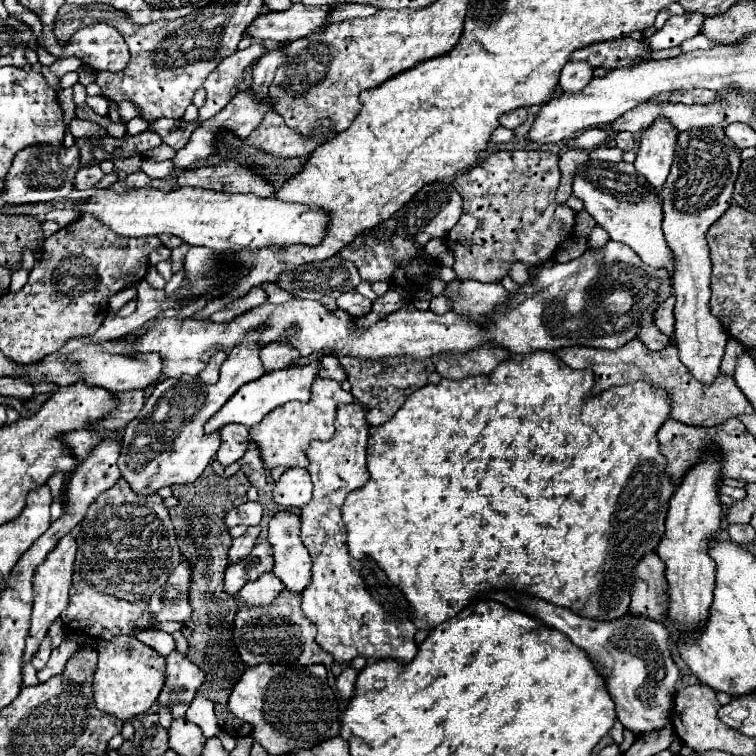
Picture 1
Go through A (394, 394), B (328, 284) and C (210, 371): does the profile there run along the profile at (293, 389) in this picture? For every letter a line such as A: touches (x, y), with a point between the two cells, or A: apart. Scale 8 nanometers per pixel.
A: apart
B: apart
C: apart

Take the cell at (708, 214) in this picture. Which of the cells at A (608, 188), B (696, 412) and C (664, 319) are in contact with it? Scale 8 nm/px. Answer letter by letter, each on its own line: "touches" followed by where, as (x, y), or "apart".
A: touches (664, 235)
B: touches (690, 371)
C: touches (673, 314)

